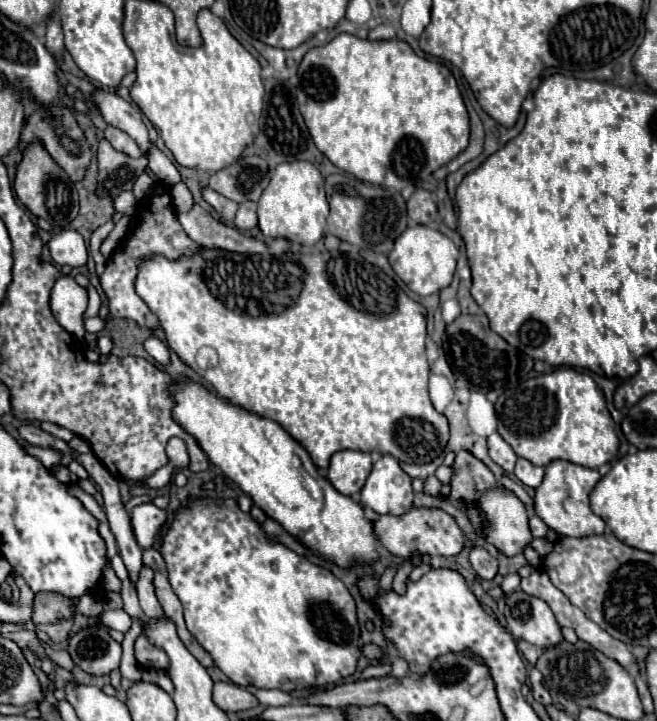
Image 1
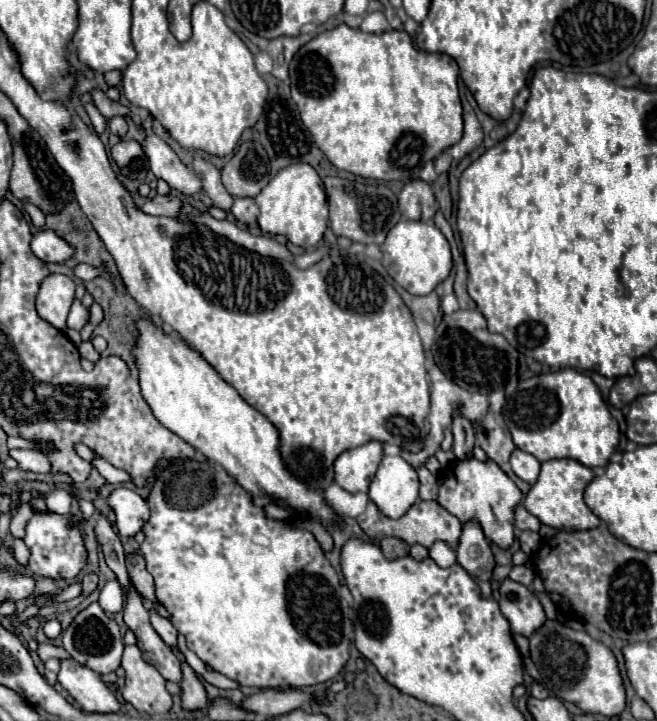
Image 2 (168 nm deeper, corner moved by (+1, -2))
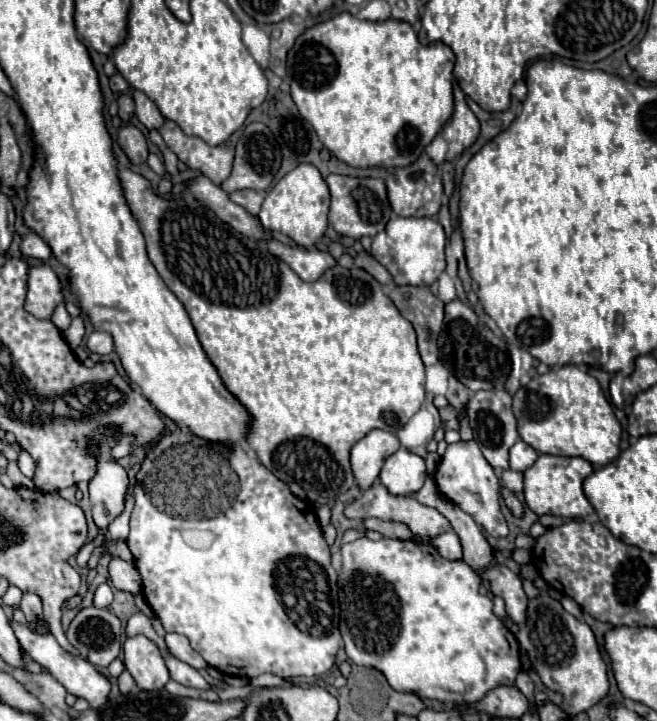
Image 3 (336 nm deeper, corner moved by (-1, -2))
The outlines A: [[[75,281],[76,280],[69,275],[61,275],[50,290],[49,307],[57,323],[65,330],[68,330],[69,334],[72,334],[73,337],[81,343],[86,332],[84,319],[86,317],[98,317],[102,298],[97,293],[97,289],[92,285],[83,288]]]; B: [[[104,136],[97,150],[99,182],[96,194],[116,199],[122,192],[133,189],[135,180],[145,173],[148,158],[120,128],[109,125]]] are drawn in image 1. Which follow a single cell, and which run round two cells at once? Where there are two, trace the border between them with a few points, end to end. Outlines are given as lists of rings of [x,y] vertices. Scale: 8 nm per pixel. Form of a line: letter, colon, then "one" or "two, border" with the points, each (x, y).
A: two, border (86, 288), (87, 306), (83, 313), (85, 317)
B: two, border (105, 139), (120, 151), (124, 151), (133, 157), (143, 153)

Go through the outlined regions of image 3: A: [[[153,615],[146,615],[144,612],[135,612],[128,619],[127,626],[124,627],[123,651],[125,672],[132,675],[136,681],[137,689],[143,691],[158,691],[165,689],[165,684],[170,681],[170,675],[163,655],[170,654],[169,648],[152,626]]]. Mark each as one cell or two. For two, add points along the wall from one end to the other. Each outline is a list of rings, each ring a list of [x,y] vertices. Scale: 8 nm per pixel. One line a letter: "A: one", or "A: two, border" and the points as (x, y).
A: two, border (124, 636), (127, 637), (141, 633), (150, 639), (163, 654)

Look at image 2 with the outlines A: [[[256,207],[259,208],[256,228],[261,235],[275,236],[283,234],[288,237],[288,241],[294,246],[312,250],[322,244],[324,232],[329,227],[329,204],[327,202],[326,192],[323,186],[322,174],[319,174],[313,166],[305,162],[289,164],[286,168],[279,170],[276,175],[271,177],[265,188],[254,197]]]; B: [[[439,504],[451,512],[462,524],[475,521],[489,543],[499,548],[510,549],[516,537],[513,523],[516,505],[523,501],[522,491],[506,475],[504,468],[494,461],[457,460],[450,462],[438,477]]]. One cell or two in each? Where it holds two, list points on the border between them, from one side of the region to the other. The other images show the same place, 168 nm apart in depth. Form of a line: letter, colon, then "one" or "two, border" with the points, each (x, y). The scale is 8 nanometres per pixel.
A: one
B: one

